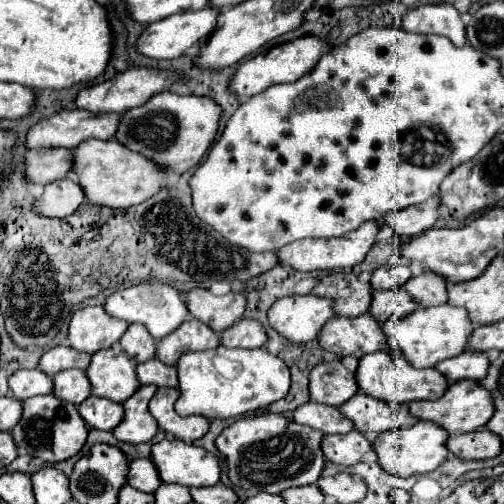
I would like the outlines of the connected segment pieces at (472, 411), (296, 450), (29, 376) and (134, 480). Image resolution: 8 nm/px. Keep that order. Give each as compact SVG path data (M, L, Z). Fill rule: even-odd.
M459 380L459 382L449 384L449 388L445 390L445 394L439 400L411 402L409 412L417 420L435 422L437 426L441 426L449 434L463 434L463 432L475 432L475 430L483 428L487 424L487 420L491 418L493 408L491 408L491 398L487 396L487 392L483 392L483 386L479 382L475 382L475 380Z
M265 412L233 422L217 436L215 446L225 456L229 480L243 488L247 496L253 496L259 492L279 494L291 486L315 484L325 464L319 448L321 438L323 434L301 424L291 424L283 414Z
M17 370L9 378L9 394L17 400L27 400L39 394L51 394L51 378L35 370Z
M145 458L131 462L127 484L149 494L153 494L161 486L159 476L155 476L155 468L151 468L151 460L145 460Z

